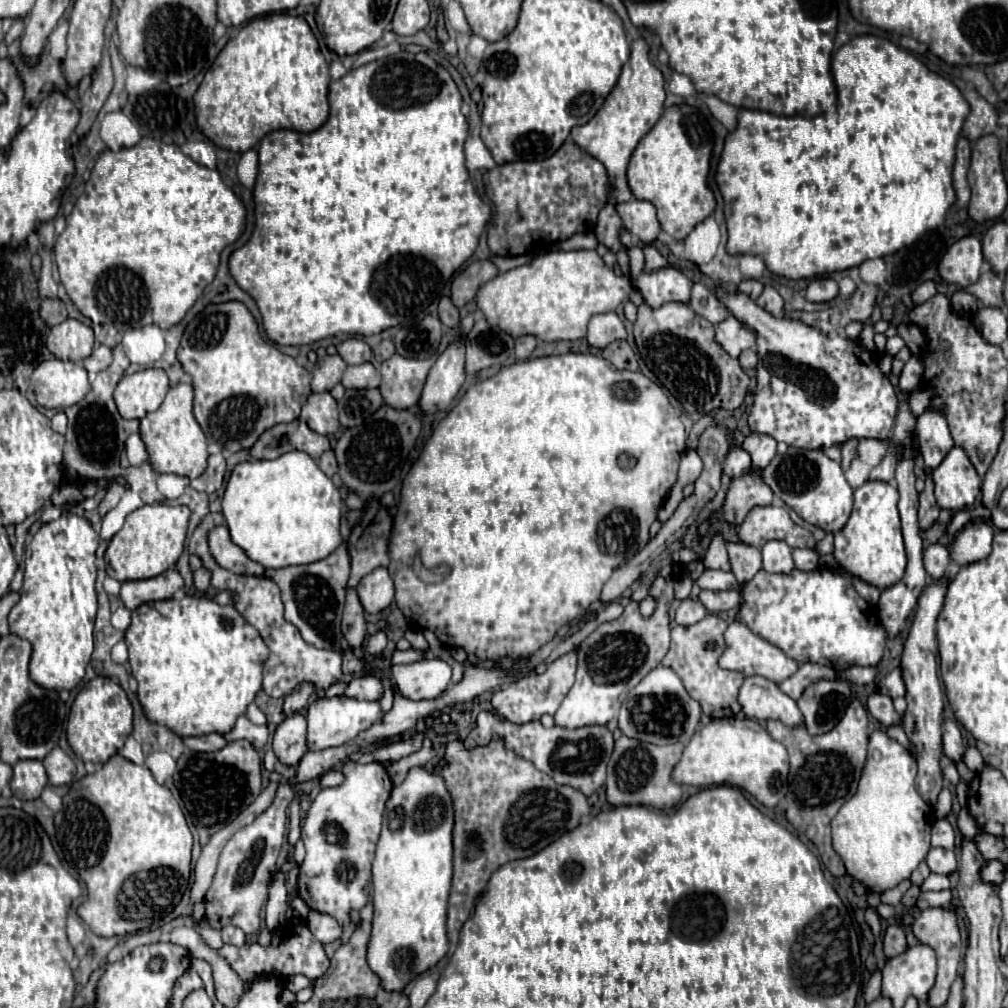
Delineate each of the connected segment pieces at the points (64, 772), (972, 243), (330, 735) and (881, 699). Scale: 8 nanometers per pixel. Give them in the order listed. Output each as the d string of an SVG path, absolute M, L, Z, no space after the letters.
M54 747L54 751L46 755L44 767L48 773L50 785L70 785L74 781L74 773L76 773L74 761L60 747Z
M962 237L956 241L946 255L942 257L938 265L938 273L944 281L956 283L956 285L970 285L976 283L980 277L980 267L984 263L982 255L982 243L978 237Z
M332 697L332 699L316 699L308 707L308 749L322 751L328 747L340 747L358 737L360 731L370 729L376 721L384 717L380 701L360 701L350 697Z
M872 693L866 701L868 705L868 711L872 713L872 717L876 717L882 725L890 727L890 725L902 725L902 719L900 715L894 711L892 707L892 699L888 695L882 695L882 693Z

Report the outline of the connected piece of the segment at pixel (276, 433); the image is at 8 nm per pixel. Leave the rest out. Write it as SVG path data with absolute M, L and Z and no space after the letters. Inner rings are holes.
M292 421L276 425L260 435L260 439L250 447L252 459L278 459L290 451L306 451L312 459L320 459L324 451L330 449L330 441L316 431L310 431L306 423Z

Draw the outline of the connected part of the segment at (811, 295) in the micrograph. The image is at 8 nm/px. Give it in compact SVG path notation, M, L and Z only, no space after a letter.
M816 277L806 287L806 299L812 303L824 303L838 295L838 283L830 277Z

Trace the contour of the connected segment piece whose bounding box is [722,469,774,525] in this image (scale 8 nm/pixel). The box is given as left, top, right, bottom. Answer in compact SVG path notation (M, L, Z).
M750 469L744 475L732 479L724 501L724 519L732 525L740 525L748 511L756 505L770 505L774 499L772 489L764 483L760 469Z

